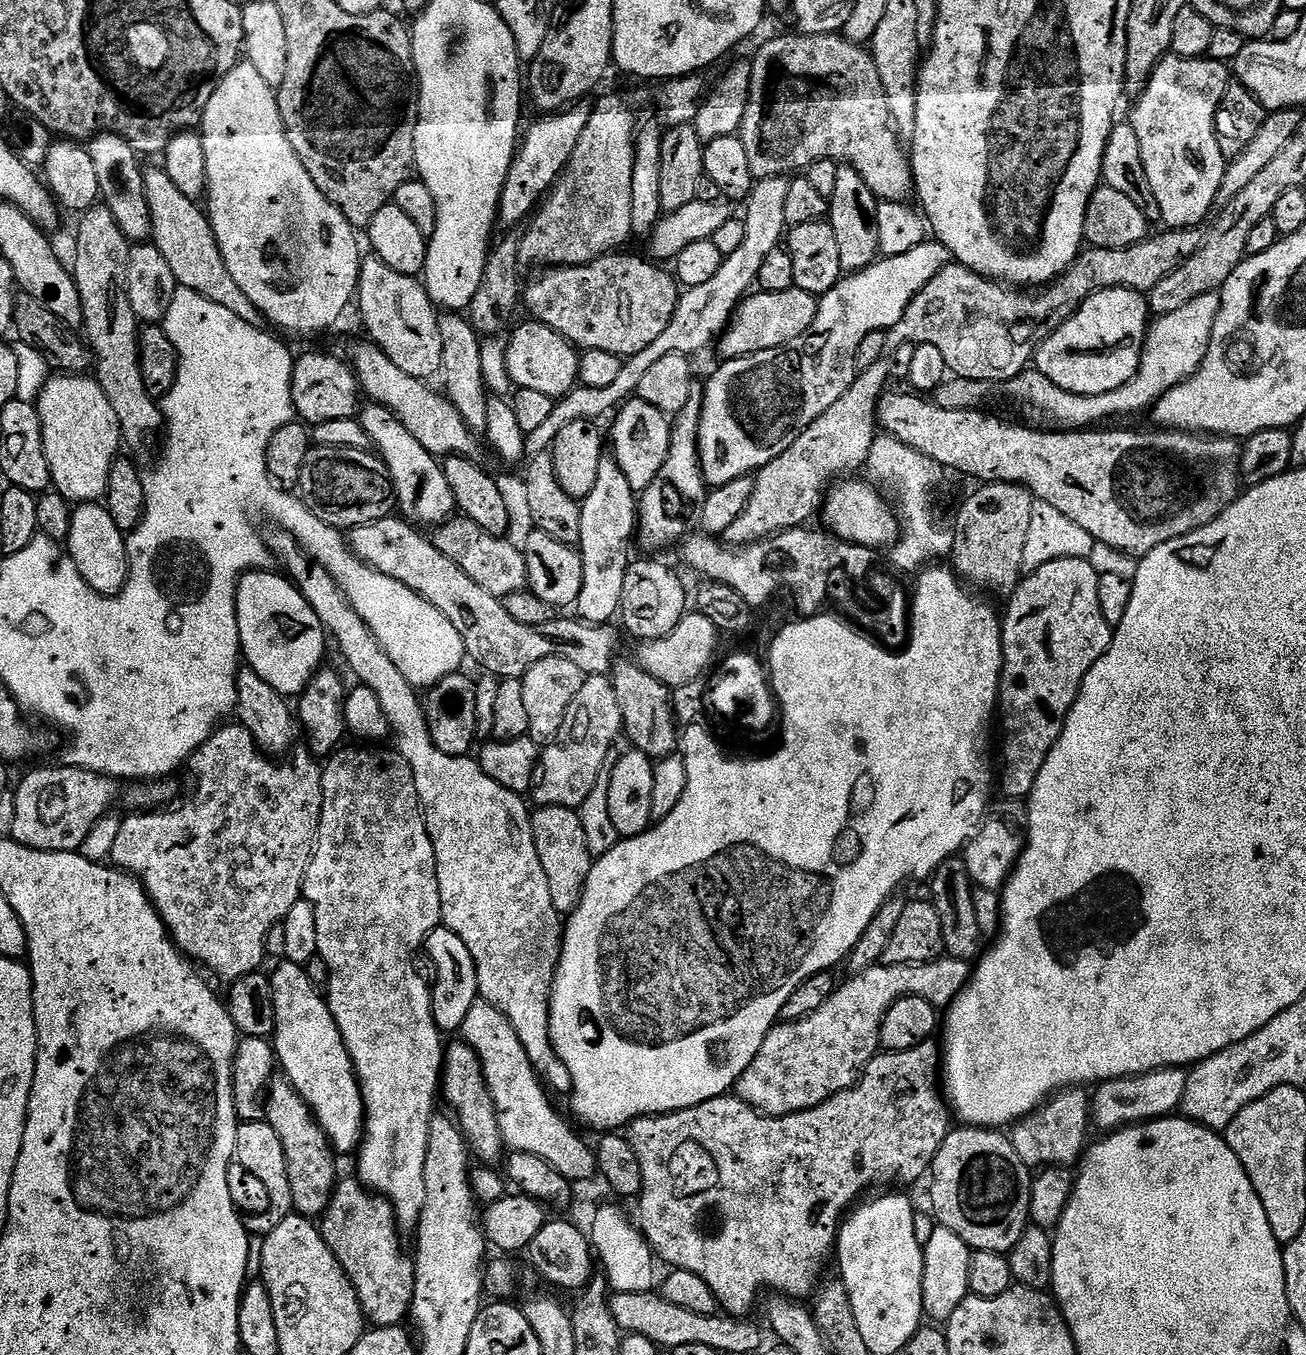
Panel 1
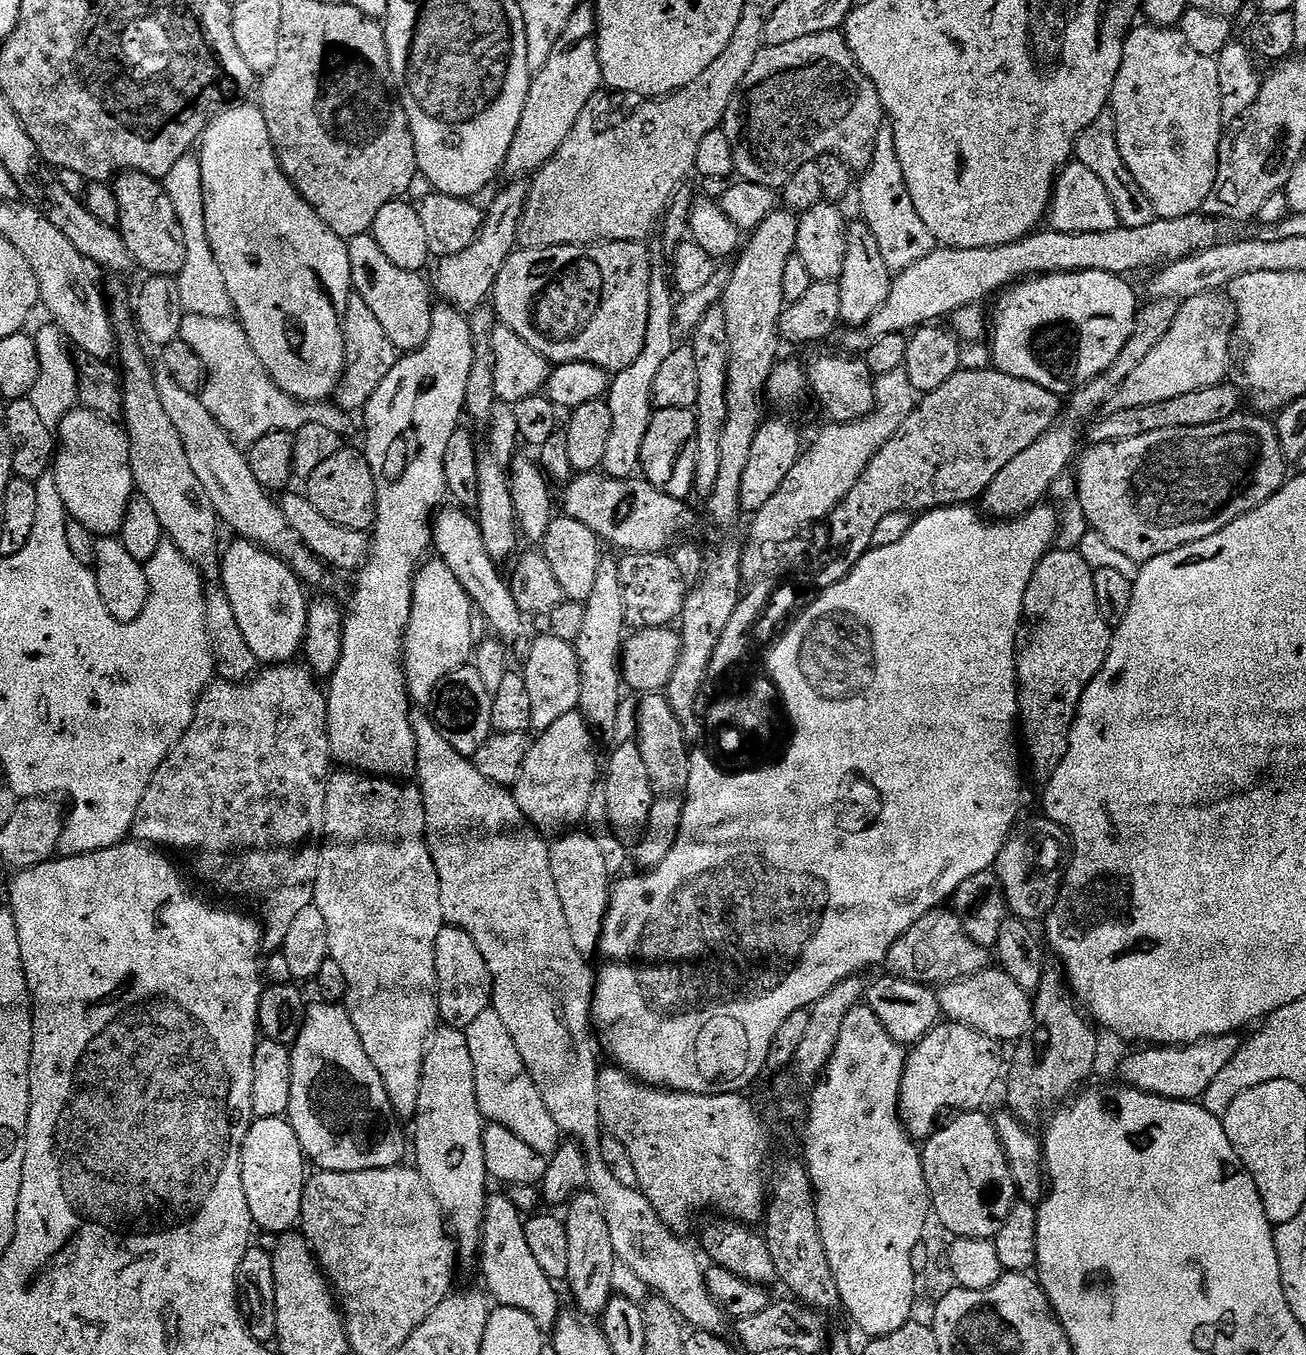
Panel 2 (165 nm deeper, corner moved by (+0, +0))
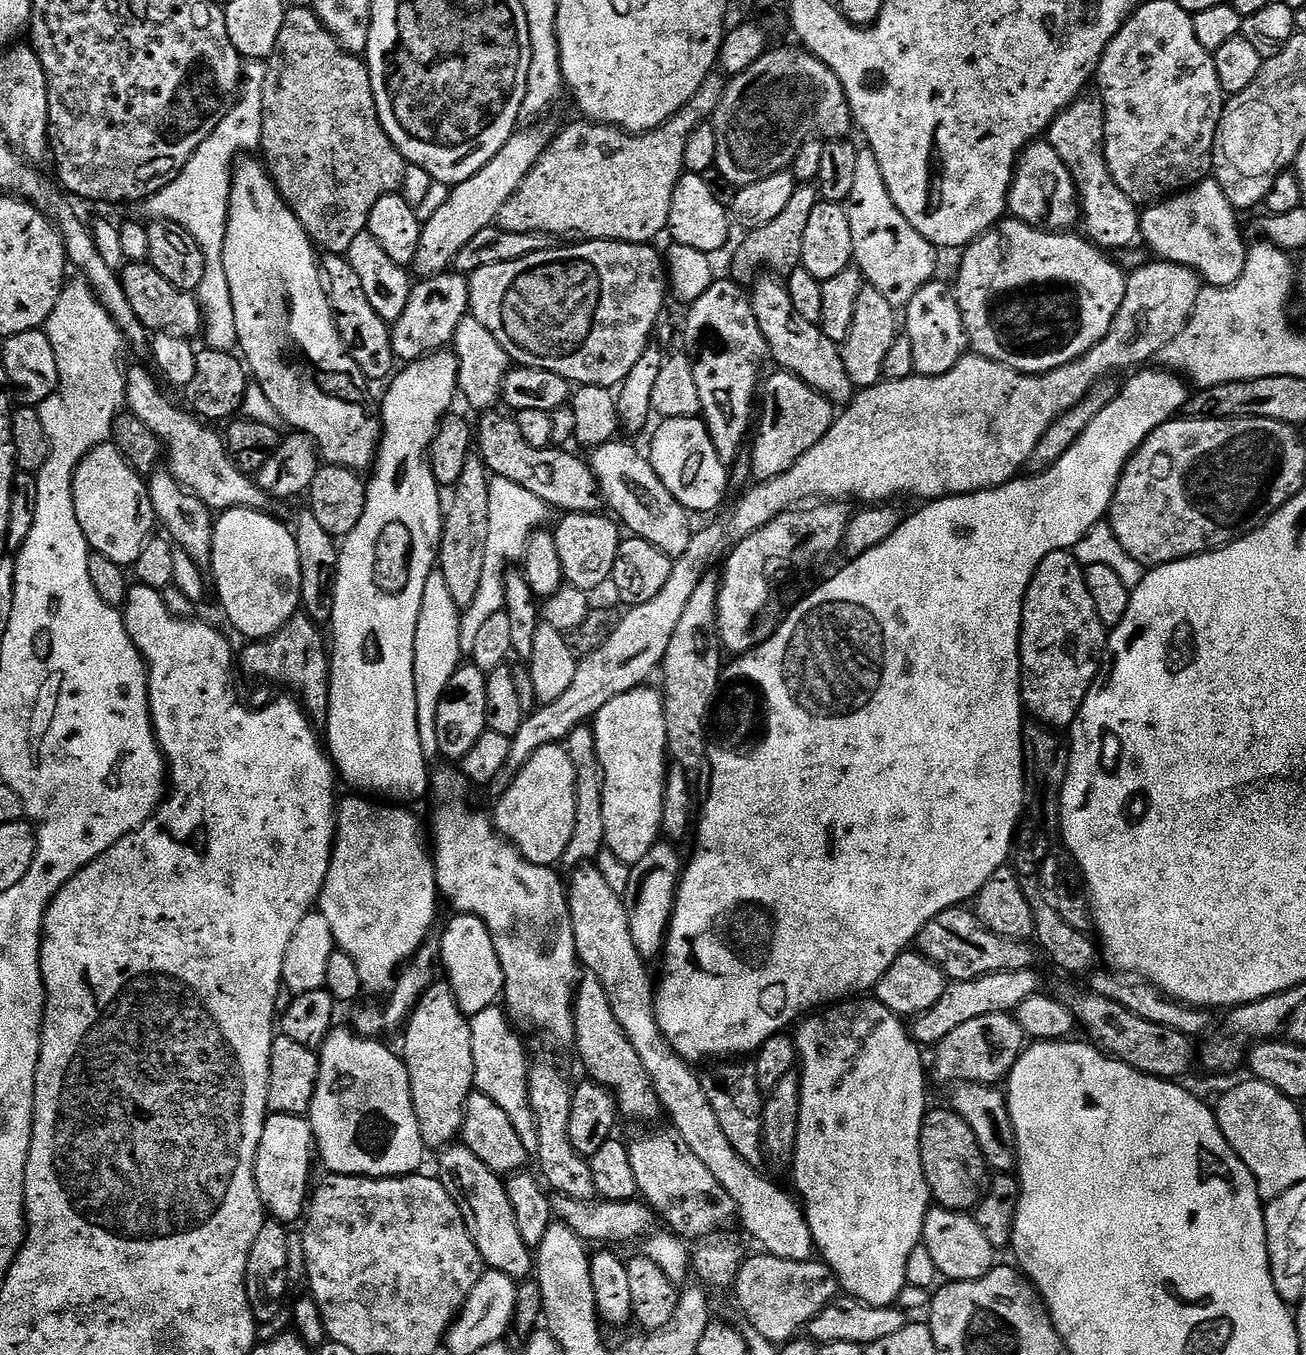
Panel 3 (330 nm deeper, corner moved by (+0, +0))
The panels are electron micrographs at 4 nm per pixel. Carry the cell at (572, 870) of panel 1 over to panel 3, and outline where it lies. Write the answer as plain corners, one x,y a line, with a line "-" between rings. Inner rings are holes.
586,866
575,872
574,882
569,885
566,895
576,939
576,955
581,965
596,976
598,982
602,982
606,998
610,998
610,1010
614,1010
618,1026
622,1026
626,1038
630,1038
630,1046
638,1050
638,1058
642,1058
642,1066
646,1066
648,1077
652,1080
651,1091
668,1111
675,1135
696,1155
698,1162
702,1162
702,1166
718,1178
722,1190
734,1198
736,1216
756,1239
760,1247
757,1249
774,1258
809,1263
816,1252
816,1243
812,1241
808,1219
804,1217
804,1209
797,1197
783,1192
774,1181
756,1172
760,1170
747,1164
738,1150
730,1146
722,1126
718,1126
718,1117
714,1115
714,1110
710,1110
710,1102
700,1085
700,1076
692,1069
695,1067
683,1060
660,1032
654,1007
654,980
648,977
649,965
638,954
638,946
634,946
627,903
610,890
610,882
606,882
599,867

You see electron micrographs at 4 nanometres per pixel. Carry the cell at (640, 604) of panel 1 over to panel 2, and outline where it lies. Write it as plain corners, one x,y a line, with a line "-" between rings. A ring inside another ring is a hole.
633,552
619,561
622,578
622,602
626,606
625,625
629,629
666,628
679,621
690,586
682,578
682,573
664,552
638,554

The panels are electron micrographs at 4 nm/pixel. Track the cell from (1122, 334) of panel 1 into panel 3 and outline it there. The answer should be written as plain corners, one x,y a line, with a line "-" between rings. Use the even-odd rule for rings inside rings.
1005,218
1000,221
996,227
991,228
989,232
984,233
979,240
973,240
967,248
963,249
960,260
960,277
954,280
954,291
956,301
960,304
964,325
968,331
968,342
971,351
977,356
985,356
999,364
1010,366
1019,372
1030,372
1033,374
1043,374
1050,370
1058,370
1078,358
1082,358
1089,352
1096,343
1110,330
1118,310
1122,306
1122,298
1126,294
1126,272
1119,263
1111,260
1111,255
1105,254
1101,249
1092,243
1091,239
1083,235
1072,236
1068,230
1045,230
1039,226
1025,224
1022,220
1015,218

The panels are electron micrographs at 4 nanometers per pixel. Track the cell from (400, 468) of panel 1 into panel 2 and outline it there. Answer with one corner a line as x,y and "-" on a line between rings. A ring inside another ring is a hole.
459,506
445,507
437,511
432,521
432,548
435,555
458,578
458,586
466,590
466,594
474,605
475,611
484,615
484,620
493,628
495,635
505,645
513,646
524,636
526,617
518,610
518,602
514,602
514,594
509,581
500,577
497,561
486,554
486,546
482,542
482,530
476,525
475,515
469,514

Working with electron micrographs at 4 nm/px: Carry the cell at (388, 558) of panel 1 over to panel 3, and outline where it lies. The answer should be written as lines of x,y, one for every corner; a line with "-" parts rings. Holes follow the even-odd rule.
136,364
127,369
125,382
126,408
133,416
137,416
160,439
166,453
166,466
172,477
193,492
213,513
228,512
232,508
253,508
265,511
270,504
267,492
256,485
249,473
243,472
236,461
228,455
226,440
223,435
215,432
195,412
187,407
175,404
162,389
156,385
157,377
147,372
142,365
-
156,379
156,380
155,380
-
208,427
208,428
207,428
-
168,460
168,464
167,464

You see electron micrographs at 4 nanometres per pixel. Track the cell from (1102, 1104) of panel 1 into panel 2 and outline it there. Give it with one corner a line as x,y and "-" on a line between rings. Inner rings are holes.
1239,1035
1231,1036
1209,1036
1199,1040
1196,1044
1183,1046
1144,1046
1141,1052
1132,1052
1120,1064
1120,1076
1129,1088
1137,1088
1140,1092
1147,1092
1153,1096
1161,1096
1167,1100
1190,1100
1199,1101
1210,1090
1210,1082
1230,1066
1230,1058
1238,1054
1242,1043

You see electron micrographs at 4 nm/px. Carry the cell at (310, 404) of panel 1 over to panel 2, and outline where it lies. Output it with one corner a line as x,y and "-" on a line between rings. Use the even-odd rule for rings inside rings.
355,294
349,296
348,304
342,313
344,326
344,375
340,377
340,385
334,393
335,403
341,412
349,414
363,413
364,408
374,398
374,390
394,370
398,353
394,342
386,338
386,330
382,330
382,322
374,315
374,310
366,306
366,302

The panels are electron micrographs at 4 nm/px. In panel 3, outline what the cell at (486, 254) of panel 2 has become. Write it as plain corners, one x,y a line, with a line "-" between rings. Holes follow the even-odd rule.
449,270
439,272
436,276
425,276
419,282
413,283
410,302
406,302
402,318
395,320
390,328
392,349
397,361
420,360
431,352
447,349
455,341
458,326
470,312
469,281
467,275

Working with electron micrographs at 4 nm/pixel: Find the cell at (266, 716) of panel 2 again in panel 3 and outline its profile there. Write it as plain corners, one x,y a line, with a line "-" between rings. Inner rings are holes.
306,614
293,616
283,631
269,636
266,642
252,642
238,660
244,663
244,672
248,676
257,676
260,680
269,680
272,684
281,684
289,688
298,697
299,703
306,709
313,721
323,721
328,715
328,677
330,675
330,648
321,625
314,623

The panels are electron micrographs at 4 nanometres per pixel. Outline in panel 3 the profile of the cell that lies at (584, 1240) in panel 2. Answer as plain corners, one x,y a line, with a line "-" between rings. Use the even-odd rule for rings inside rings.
540,1064
528,1073
529,1102
536,1116
537,1150
535,1159
540,1159
540,1168
544,1171
543,1179
549,1185
560,1184
559,1191
566,1196
579,1197
580,1188
590,1184
590,1164
585,1157
575,1150
570,1142
568,1127
572,1113
573,1085
558,1069

